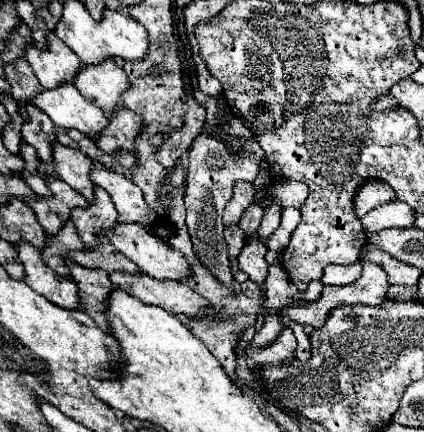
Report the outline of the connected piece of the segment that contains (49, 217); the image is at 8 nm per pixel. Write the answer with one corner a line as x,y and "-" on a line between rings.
47,177
47,185
53,191
53,197
39,197
35,201
25,201
37,215
37,221
49,235
57,235
63,223
71,217
75,207
85,207
87,201
75,193
65,181
55,181
55,177

